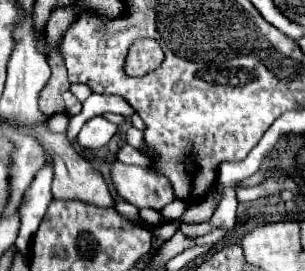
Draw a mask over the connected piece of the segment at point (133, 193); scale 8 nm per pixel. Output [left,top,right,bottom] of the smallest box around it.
[111,161,175,209]

